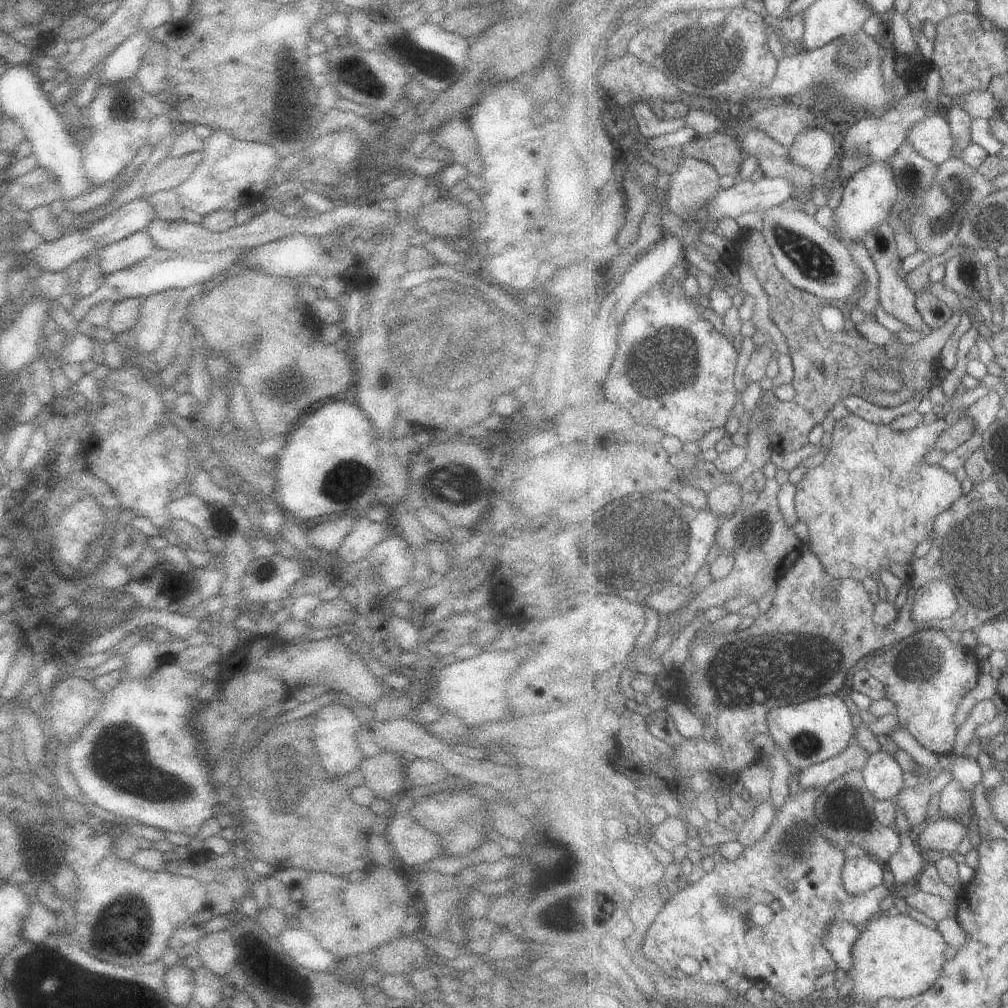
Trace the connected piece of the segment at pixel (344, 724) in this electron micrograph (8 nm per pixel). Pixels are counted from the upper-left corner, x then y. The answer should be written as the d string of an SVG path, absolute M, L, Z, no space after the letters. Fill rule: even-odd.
M333 700L324 704L318 712L316 712L315 728L313 729L314 748L318 752L320 764L322 768L334 778L334 776L342 776L342 774L350 774L354 772L362 760L365 760L360 748L357 744L357 736L362 726L360 720L354 712L346 704Z

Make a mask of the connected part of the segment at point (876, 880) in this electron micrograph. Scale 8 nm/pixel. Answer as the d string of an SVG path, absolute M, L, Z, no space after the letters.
M866 852L865 857L852 858L844 864L843 878L850 894L862 894L884 884L886 870L870 857Z

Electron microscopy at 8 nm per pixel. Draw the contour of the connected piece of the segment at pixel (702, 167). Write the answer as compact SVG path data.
M684 156L677 172L672 172L668 184L668 200L665 205L671 212L683 218L692 218L696 208L708 204L710 198L718 196L721 186L721 175L716 166Z

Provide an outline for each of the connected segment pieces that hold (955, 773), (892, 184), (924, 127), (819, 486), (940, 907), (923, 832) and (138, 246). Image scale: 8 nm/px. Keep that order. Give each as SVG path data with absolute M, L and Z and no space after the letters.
M955 753L940 754L938 769L939 772L952 772L952 778L972 792L984 778L984 770L976 758L958 756Z
M878 160L858 172L845 187L842 206L835 211L836 234L844 243L864 242L868 234L889 221L896 202L900 196L900 186L896 180L894 162L890 160Z
M937 113L912 128L909 134L916 150L938 165L951 159L958 148L958 140L948 119Z
M850 414L836 422L832 448L820 466L810 469L797 484L795 508L799 519L809 527L810 548L822 560L830 576L837 580L880 578L880 569L892 564L912 564L916 548L935 532L936 520L964 496L956 474L940 464L926 462L951 424L942 416L932 424L909 430L894 430L892 424L869 422Z
M921 889L916 894L904 896L906 903L913 909L925 913L936 923L946 918L957 917L960 908L959 898L944 898L938 894L931 894Z
M941 818L929 822L916 831L915 837L922 850L956 853L964 838L970 835L970 827L956 818Z
M142 230L101 250L102 256L98 266L102 274L109 276L124 268L135 266L149 258L155 250L154 240L146 230Z

